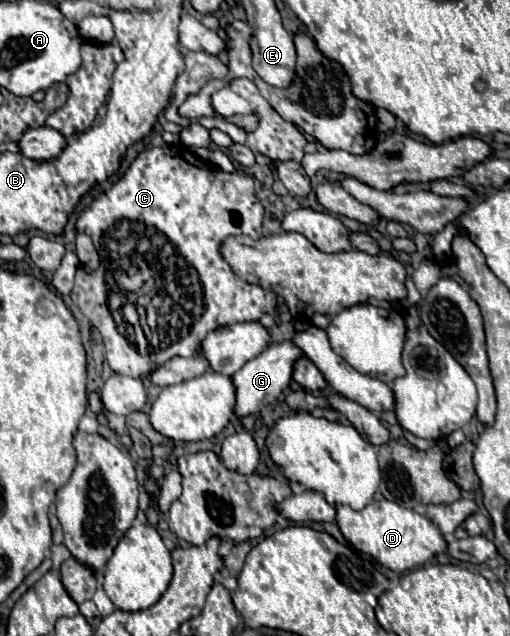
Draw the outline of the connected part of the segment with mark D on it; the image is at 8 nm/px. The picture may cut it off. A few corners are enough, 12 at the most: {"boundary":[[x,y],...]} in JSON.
{"boundary":[[388,499],[336,507],[352,547],[396,573],[446,549],[424,515]]}

